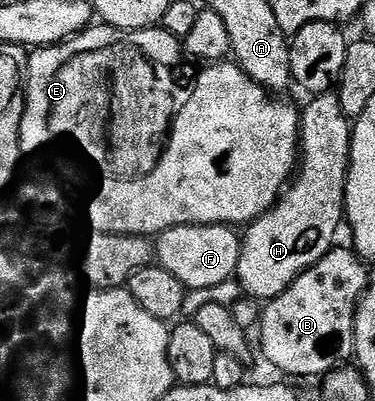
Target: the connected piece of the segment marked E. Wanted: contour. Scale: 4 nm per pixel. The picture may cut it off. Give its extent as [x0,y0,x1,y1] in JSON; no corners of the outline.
[20,23,301,238]

